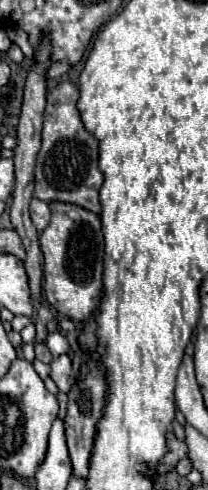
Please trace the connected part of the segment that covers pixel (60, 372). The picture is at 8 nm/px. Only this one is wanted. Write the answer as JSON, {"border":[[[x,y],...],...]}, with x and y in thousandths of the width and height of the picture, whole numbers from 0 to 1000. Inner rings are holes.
{"border":[[[303,722],[245,739],[245,771],[284,788],[293,800],[332,800],[341,784],[365,776],[365,765],[341,731],[322,722]]]}

